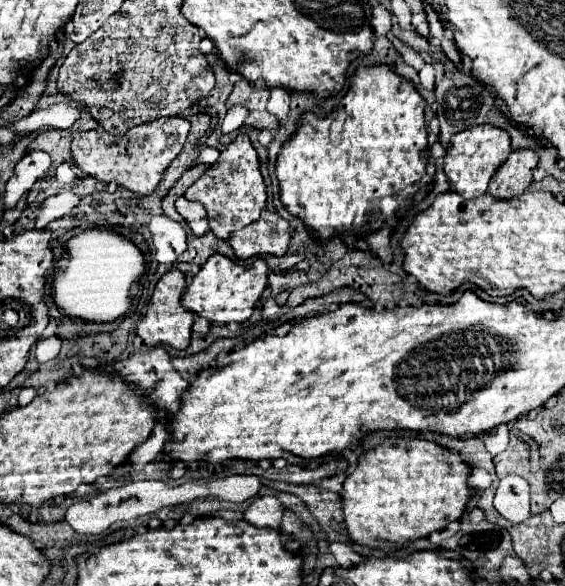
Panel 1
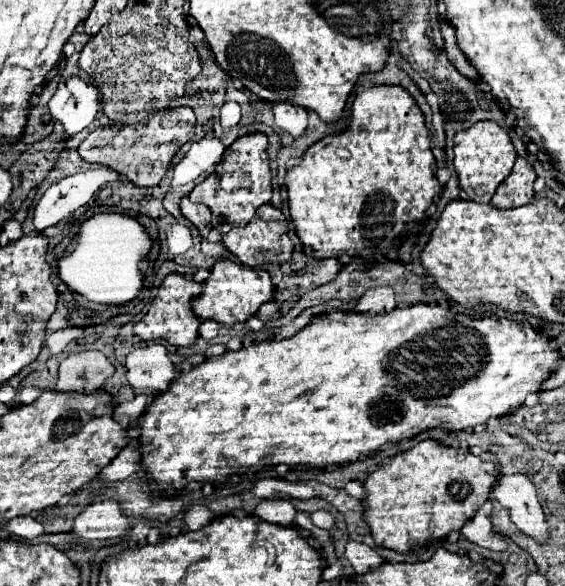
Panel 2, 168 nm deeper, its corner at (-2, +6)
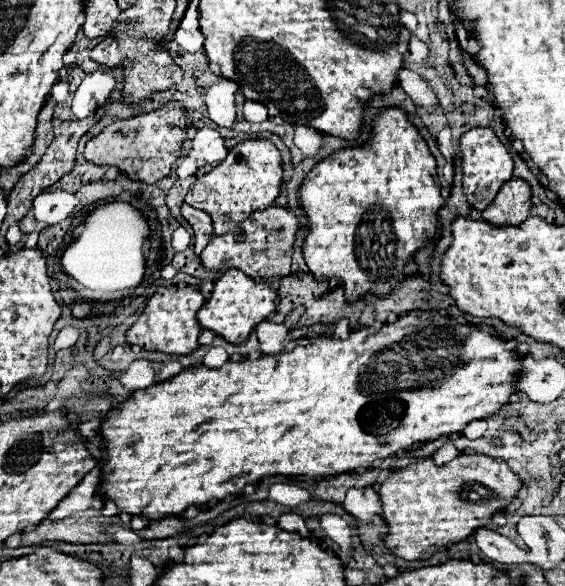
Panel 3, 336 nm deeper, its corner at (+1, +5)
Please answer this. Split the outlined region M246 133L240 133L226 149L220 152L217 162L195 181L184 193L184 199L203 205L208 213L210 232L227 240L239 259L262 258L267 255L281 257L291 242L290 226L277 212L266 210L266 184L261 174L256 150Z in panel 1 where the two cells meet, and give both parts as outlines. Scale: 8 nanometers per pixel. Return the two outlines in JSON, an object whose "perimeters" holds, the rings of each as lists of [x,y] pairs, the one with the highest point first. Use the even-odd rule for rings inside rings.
{"perimeters":[[[[240,133],[226,149],[220,152],[217,162],[195,181],[184,193],[184,199],[203,205],[208,213],[210,232],[219,239],[229,239],[232,234],[260,219],[266,210],[266,184],[261,174],[256,150],[246,133]]],[[[264,210],[260,219],[250,223],[232,234],[229,239],[226,239],[233,249],[235,255],[239,259],[262,258],[267,255],[281,257],[287,253],[287,249],[291,242],[289,223],[283,219],[277,212],[271,213]]]]}

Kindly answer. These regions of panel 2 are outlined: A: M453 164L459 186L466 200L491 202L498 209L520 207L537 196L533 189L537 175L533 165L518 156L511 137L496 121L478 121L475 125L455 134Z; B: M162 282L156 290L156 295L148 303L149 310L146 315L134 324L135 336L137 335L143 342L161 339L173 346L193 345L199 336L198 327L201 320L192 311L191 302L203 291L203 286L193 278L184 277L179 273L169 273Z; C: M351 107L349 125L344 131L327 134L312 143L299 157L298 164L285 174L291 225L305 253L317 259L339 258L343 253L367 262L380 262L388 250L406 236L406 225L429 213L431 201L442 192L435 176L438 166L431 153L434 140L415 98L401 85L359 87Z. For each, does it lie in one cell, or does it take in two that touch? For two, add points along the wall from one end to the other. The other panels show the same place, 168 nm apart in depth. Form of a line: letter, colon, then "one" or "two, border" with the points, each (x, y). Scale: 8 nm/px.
A: two, border (517, 155), (512, 168), (496, 187), (490, 201)
B: one
C: one

